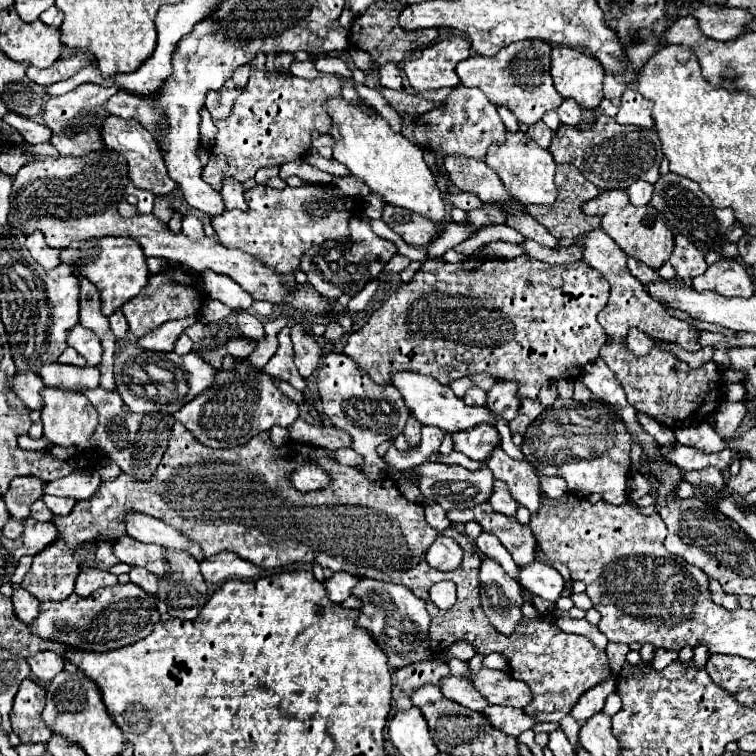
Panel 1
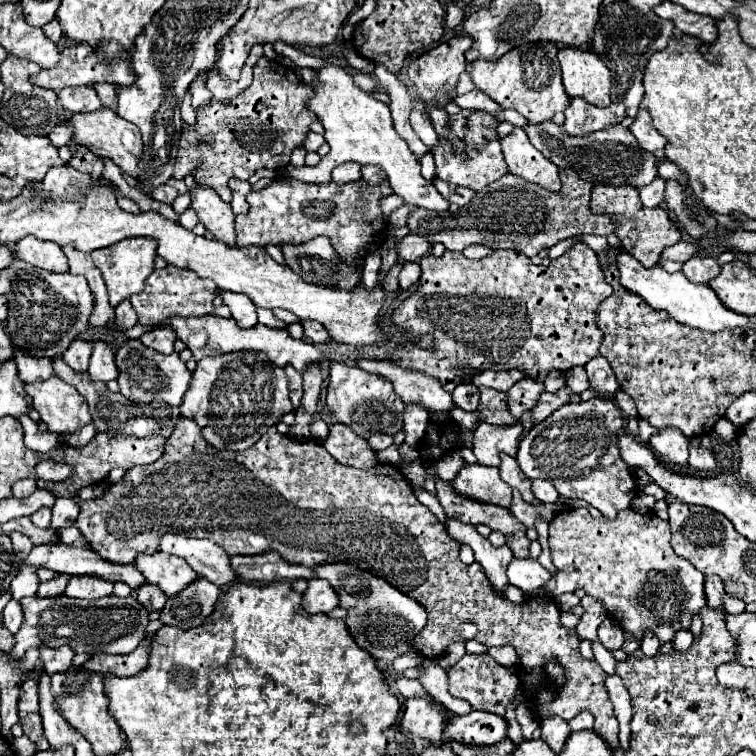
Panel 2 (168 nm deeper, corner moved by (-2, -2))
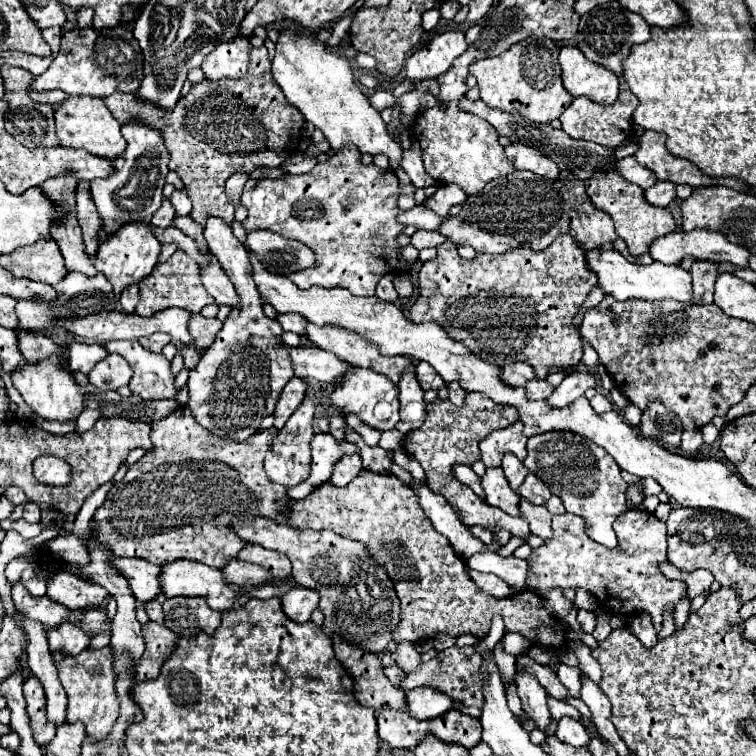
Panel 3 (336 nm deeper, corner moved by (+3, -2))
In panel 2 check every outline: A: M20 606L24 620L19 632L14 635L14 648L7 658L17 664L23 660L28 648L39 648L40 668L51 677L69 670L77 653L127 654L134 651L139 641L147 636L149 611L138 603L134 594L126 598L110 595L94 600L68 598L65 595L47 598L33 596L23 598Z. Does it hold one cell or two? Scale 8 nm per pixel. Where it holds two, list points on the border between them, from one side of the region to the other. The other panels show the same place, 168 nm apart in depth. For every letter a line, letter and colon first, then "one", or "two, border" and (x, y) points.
A: two, border (39, 649), (43, 645), (55, 647), (66, 644), (77, 652)

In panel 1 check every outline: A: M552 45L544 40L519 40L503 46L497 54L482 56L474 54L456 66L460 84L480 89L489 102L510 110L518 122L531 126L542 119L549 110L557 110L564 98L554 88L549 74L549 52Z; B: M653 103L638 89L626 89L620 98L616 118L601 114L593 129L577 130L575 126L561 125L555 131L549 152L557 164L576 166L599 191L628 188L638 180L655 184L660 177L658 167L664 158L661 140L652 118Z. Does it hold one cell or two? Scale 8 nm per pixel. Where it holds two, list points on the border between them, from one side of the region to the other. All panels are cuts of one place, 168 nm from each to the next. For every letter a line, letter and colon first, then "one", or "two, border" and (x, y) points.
A: one
B: two, border (613, 119), (619, 123), (653, 127)

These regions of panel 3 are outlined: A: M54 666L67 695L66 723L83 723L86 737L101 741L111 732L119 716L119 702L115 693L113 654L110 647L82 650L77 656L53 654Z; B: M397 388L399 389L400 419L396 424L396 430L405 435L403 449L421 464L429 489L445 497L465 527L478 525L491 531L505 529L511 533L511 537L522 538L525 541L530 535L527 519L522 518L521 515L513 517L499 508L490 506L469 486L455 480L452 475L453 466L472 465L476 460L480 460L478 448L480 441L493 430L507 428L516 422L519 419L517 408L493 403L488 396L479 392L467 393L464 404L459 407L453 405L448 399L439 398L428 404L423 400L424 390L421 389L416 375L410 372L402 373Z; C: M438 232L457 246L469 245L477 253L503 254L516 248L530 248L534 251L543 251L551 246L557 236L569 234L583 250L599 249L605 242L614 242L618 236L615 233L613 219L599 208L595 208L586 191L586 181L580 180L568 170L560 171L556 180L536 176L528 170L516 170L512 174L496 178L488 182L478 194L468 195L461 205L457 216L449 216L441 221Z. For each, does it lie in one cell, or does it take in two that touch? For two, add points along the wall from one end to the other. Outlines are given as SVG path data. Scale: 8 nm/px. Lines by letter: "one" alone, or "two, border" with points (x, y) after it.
A: one
B: two, border (426, 403), (423, 421), (405, 435)
C: one

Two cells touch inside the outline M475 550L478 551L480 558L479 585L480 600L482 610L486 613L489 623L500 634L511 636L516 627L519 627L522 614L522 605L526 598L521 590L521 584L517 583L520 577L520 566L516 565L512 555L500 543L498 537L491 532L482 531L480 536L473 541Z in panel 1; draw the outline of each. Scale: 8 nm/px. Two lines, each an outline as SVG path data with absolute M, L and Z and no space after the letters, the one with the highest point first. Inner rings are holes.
M482 531L480 536L473 541L473 545L481 557L488 557L492 561L498 562L508 577L518 580L521 571L520 566L516 565L512 555L508 553L508 550L504 548L495 534Z
M488 557L480 558L479 585L480 585L480 600L482 610L486 613L489 623L500 634L511 636L516 627L519 627L521 619L524 619L522 614L522 605L526 598L521 590L521 584L508 574L498 562L492 561Z

